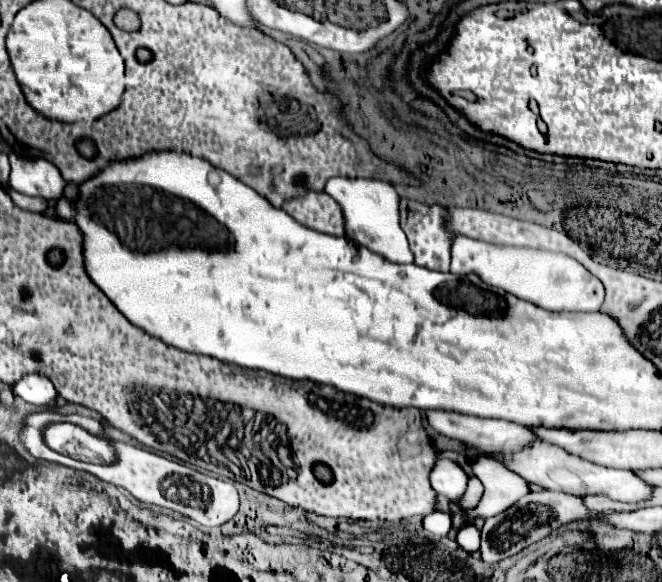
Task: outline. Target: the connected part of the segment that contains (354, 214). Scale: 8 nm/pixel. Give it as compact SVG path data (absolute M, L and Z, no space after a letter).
M330 178L324 192L338 200L342 206L342 214L346 220L346 236L368 248L370 252L378 252L390 262L396 264L412 264L412 252L408 248L406 236L402 236L399 216L400 197L392 184L368 180L368 178Z

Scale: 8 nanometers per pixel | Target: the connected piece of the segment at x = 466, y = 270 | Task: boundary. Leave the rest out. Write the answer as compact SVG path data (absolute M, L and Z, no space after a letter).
M462 234L452 236L452 266L456 274L478 274L486 284L500 288L508 294L524 298L544 310L558 312L596 312L604 304L604 286L596 276L582 268L566 254L554 254L546 250L494 246L482 240L472 240Z

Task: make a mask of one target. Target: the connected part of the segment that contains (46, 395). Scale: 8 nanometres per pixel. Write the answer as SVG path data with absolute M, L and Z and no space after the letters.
M38 374L24 376L12 390L16 396L20 396L22 400L26 400L38 408L50 408L58 400L58 392L56 392L52 380L46 376L38 376Z

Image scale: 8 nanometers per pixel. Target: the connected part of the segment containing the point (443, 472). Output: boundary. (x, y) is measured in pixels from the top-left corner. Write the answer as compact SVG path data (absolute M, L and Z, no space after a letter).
M438 460L430 472L430 482L438 494L444 494L452 504L460 506L468 484L468 474L454 460Z

